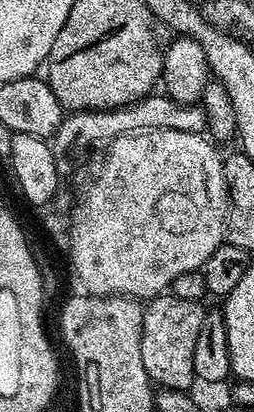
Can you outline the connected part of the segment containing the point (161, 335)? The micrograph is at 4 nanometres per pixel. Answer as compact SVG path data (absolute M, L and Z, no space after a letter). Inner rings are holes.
M159 295L143 308L140 355L144 358L144 371L148 371L155 386L186 391L191 388L190 384L195 384L192 359L196 356L196 339L200 339L200 327L204 327L207 315L202 307L192 299Z

